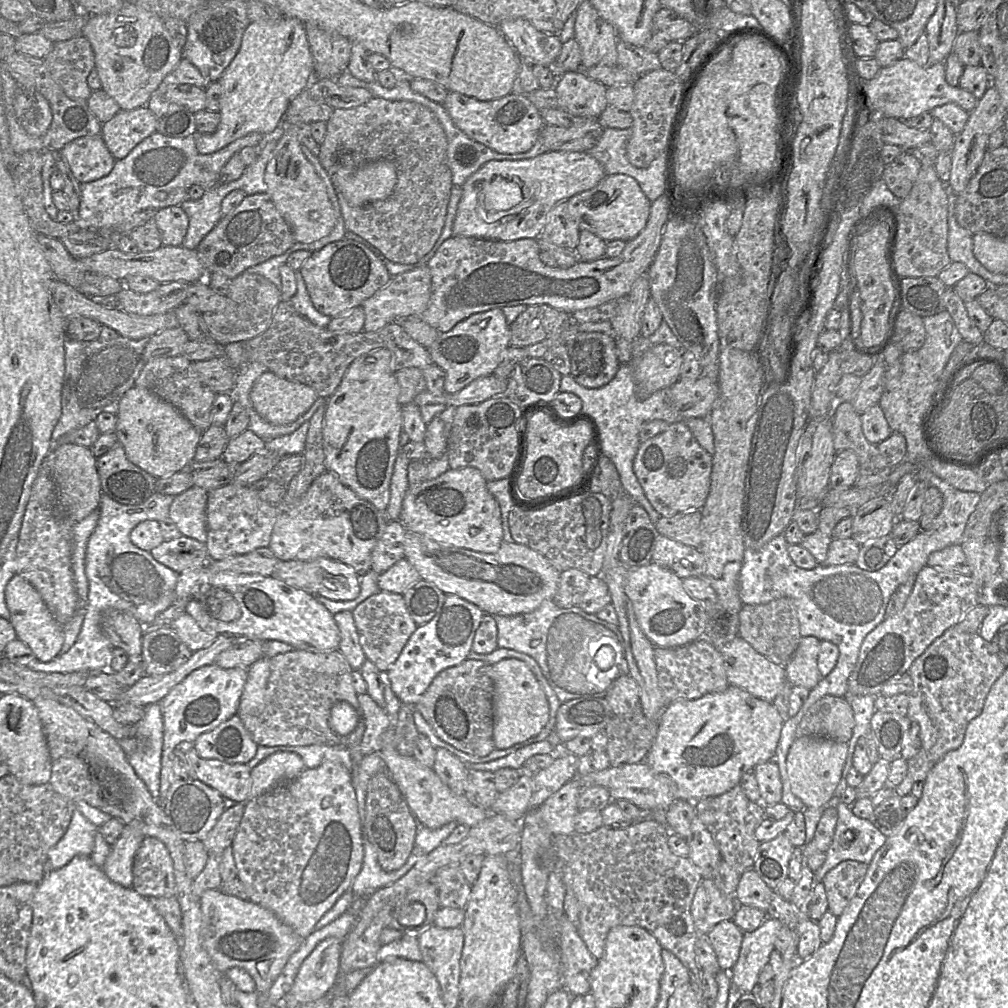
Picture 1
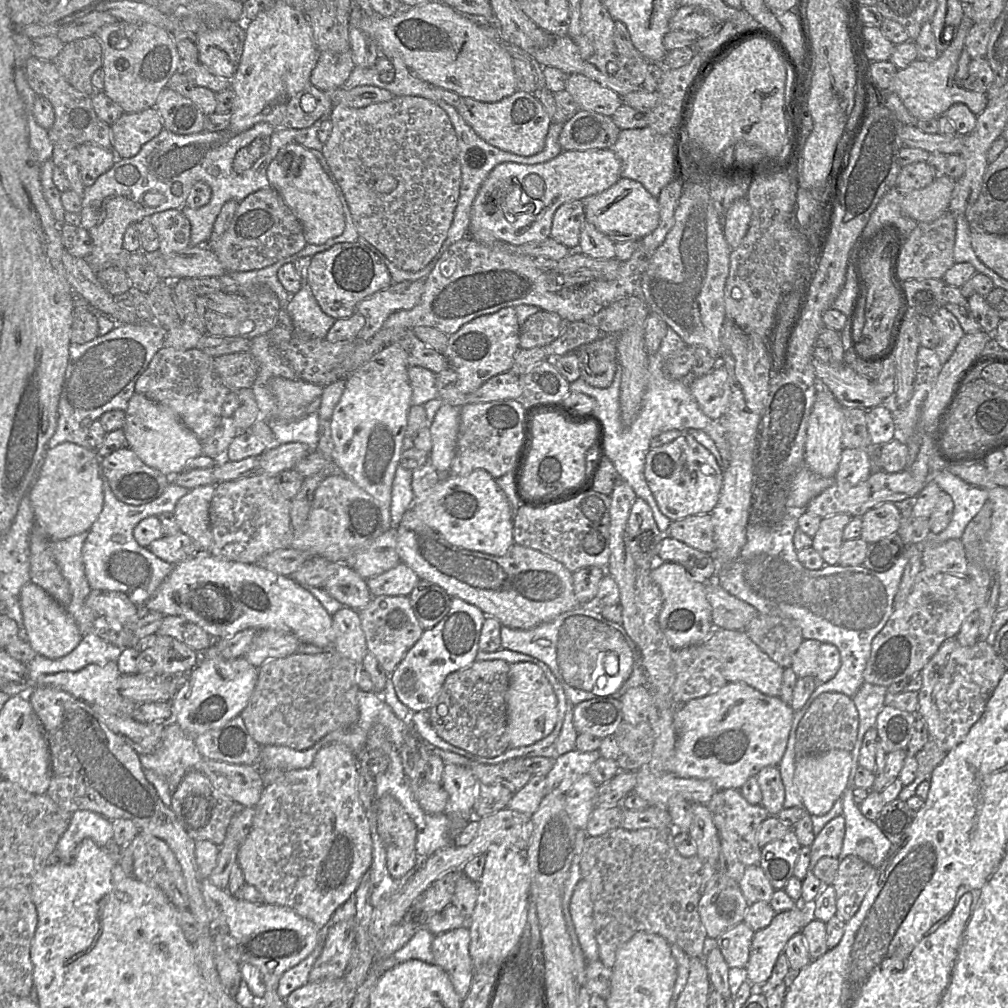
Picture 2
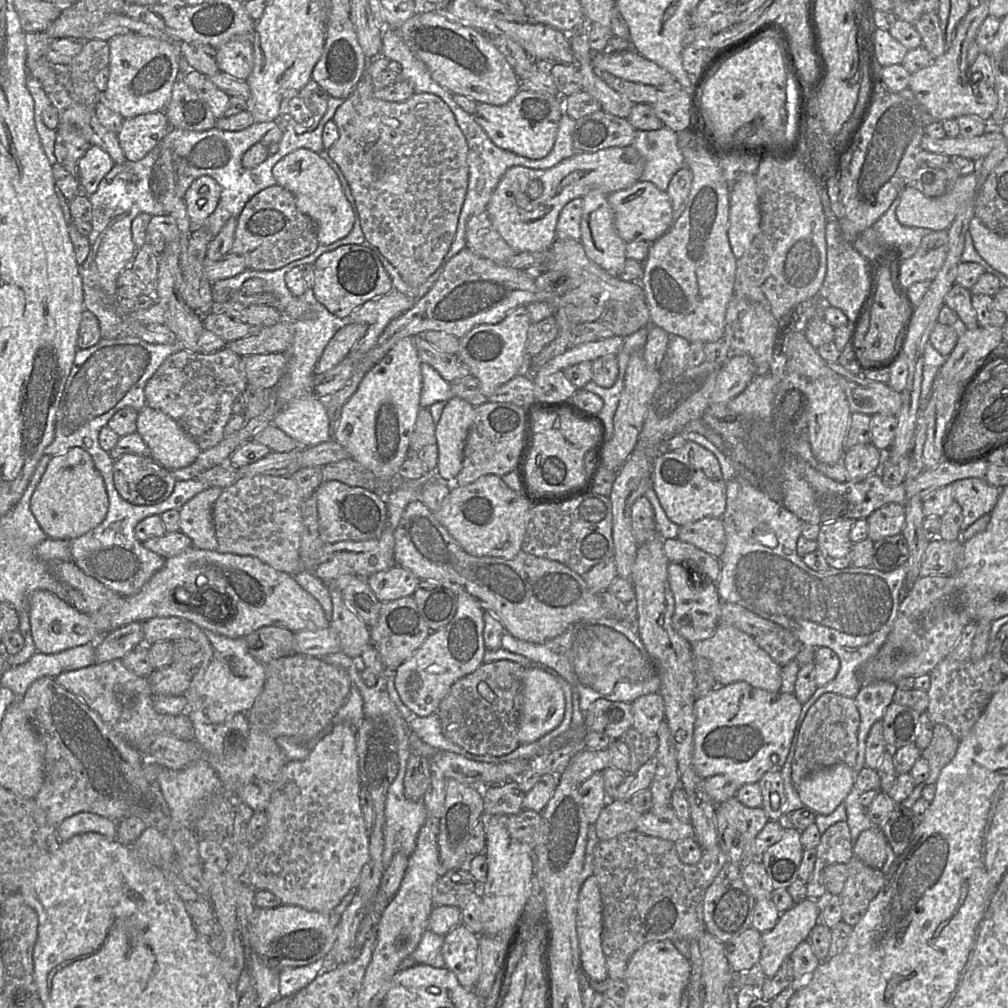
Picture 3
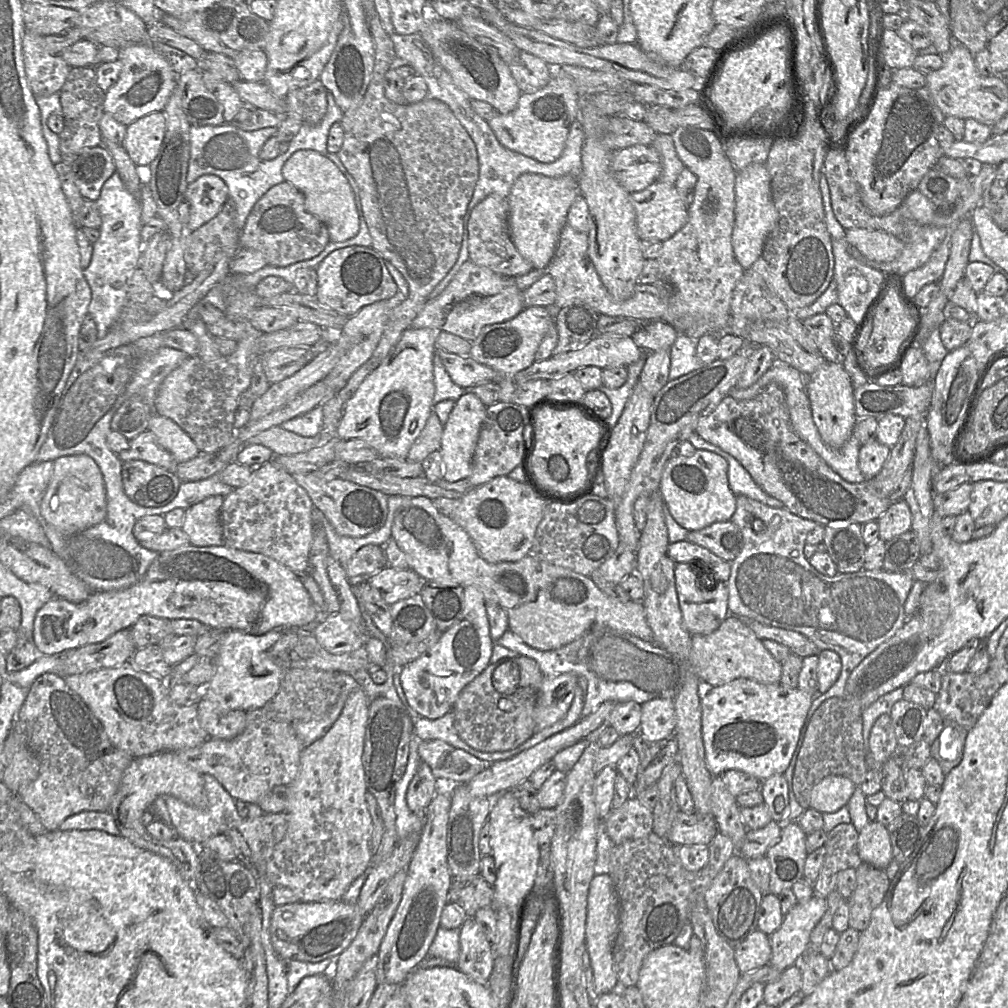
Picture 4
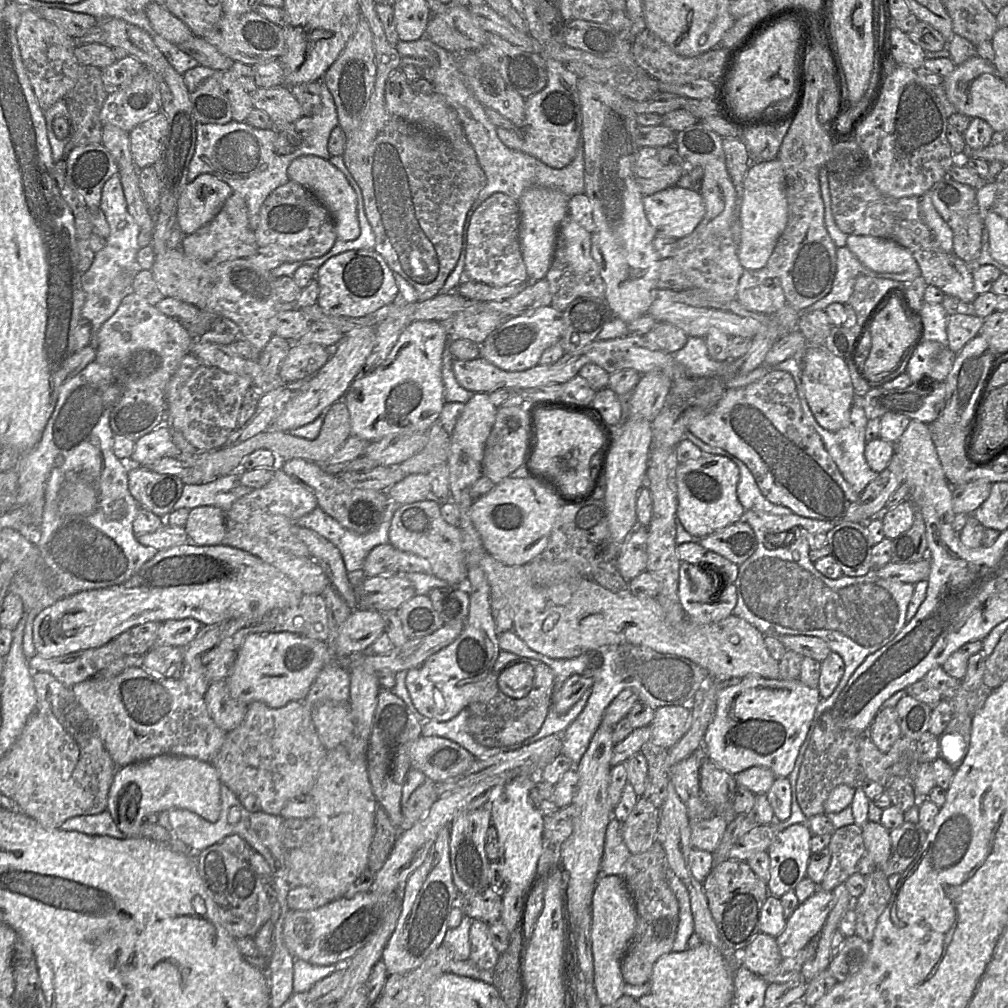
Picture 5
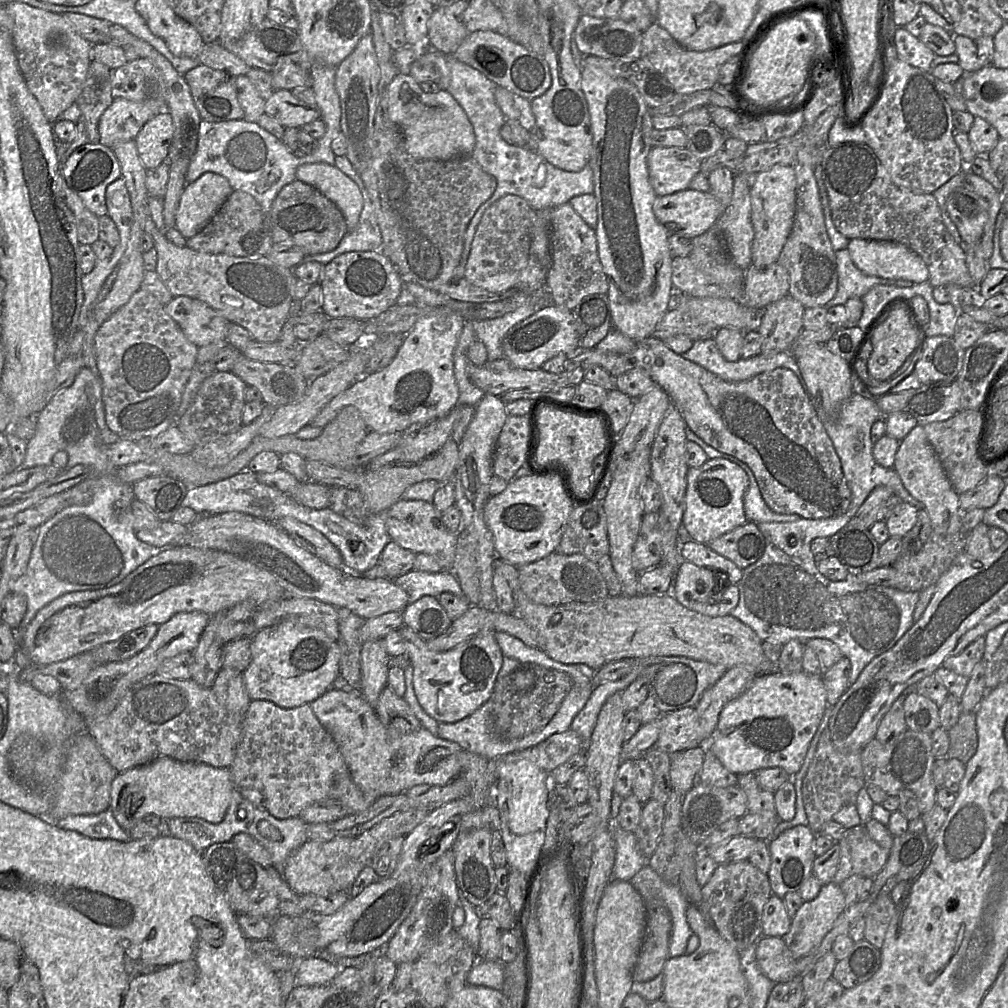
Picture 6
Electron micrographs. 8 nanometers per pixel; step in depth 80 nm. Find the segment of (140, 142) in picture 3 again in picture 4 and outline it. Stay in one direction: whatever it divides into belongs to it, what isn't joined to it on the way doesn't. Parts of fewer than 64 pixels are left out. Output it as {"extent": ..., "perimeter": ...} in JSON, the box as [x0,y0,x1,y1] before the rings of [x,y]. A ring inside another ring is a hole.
{"extent":[122,111,166,173],"perimeter":[[[163,111],[152,112],[127,125],[122,146],[143,173],[159,153],[165,131],[166,116]]]}

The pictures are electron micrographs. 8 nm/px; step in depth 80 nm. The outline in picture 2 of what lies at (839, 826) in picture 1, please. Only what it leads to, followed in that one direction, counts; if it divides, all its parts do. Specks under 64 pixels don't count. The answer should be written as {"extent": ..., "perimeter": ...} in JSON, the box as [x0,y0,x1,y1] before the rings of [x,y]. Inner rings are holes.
{"extent":[841,788,892,868],"perimeter":[[[853,788],[845,789],[842,795],[843,813],[845,819],[845,836],[841,853],[841,861],[847,856],[856,855],[856,847],[864,839],[870,839],[876,848],[877,856],[873,867],[879,868],[892,849],[892,843],[884,835],[875,821],[867,819],[860,811],[853,799]]]}

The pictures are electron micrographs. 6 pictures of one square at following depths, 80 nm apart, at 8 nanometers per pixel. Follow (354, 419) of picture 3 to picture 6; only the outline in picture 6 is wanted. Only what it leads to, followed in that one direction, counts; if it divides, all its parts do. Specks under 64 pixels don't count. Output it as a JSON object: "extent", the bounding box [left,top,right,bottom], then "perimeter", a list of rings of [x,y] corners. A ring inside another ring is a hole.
{"extent":[308,308,464,433],"perimeter":[[[448,308],[419,318],[405,334],[397,355],[386,367],[358,379],[333,398],[308,425],[324,428],[348,405],[355,406],[369,430],[378,433],[400,433],[448,415],[458,406],[453,355],[464,323],[459,314]]]}

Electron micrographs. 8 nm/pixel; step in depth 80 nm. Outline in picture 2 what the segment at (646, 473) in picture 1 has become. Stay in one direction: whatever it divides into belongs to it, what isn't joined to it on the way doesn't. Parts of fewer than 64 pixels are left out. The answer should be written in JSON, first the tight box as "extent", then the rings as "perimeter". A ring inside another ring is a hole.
{"extent":[644,431,722,521],"perimeter":[[[682,431],[680,436],[669,443],[649,449],[645,459],[644,475],[659,509],[671,521],[691,515],[710,514],[718,502],[722,486],[722,469],[714,456],[687,431]]]}

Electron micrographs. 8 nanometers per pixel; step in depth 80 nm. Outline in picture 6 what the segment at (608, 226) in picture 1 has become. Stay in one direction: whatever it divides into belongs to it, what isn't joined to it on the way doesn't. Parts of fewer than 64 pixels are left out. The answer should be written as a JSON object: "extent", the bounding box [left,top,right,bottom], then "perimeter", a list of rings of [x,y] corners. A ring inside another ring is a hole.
{"extent":[652,189,724,238],"perimeter":[[[685,189],[657,196],[652,210],[670,234],[695,238],[717,223],[724,207],[710,192]]]}

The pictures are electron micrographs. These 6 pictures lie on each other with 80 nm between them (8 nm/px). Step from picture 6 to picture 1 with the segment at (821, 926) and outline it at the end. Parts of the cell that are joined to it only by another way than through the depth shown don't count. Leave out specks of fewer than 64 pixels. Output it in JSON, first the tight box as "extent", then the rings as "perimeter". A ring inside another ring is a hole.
{"extent":[731,918,783,993],"perimeter":[[[767,918],[755,931],[744,933],[738,960],[731,969],[731,983],[743,993],[751,992],[758,984],[759,974],[768,963],[783,926],[780,921]]]}

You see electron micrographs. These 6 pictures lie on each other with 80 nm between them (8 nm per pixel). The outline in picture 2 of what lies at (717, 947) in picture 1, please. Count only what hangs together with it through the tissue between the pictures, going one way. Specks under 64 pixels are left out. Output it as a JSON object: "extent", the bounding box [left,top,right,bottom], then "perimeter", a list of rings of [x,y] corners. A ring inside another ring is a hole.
{"extent":[716,922,754,969],"perimeter":[[[741,922],[716,939],[718,948],[729,969],[746,967],[753,935],[754,931]]]}

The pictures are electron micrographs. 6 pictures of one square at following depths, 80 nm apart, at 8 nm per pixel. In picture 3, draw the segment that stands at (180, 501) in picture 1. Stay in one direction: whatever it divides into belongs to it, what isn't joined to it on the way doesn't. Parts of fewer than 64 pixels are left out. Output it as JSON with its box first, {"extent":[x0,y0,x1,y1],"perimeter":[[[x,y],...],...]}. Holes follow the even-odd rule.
{"extent":[179,486,222,550],"perimeter":[[[210,486],[195,495],[179,509],[179,529],[187,535],[193,547],[202,550],[217,550],[212,510],[222,488]]]}

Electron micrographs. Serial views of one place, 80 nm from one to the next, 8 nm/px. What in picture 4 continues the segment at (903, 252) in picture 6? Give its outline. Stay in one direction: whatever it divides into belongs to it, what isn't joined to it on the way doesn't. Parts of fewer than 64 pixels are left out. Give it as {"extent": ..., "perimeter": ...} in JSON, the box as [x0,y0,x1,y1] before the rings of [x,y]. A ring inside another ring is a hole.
{"extent":[846,228,903,263],"perimeter":[[[864,228],[846,230],[846,241],[865,257],[878,263],[895,260],[902,252],[903,244],[884,231]]]}

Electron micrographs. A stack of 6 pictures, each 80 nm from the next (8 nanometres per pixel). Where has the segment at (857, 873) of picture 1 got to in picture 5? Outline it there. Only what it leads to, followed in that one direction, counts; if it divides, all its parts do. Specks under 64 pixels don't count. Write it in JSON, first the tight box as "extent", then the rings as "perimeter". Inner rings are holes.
{"extent":[852,869,892,942],"perimeter":[[[881,869],[864,876],[865,889],[854,900],[852,909],[856,919],[856,935],[870,942],[874,936],[878,919],[891,899],[892,890],[887,876]]]}

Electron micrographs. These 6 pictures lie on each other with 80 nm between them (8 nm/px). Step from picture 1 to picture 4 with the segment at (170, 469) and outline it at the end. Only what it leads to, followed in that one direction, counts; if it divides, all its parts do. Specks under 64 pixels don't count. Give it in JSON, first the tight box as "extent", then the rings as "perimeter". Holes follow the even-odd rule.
{"extent":[148,413,199,463],"perimeter":[[[154,413],[148,423],[148,430],[156,436],[161,447],[169,451],[177,463],[195,458],[199,449],[192,438],[173,420]]]}

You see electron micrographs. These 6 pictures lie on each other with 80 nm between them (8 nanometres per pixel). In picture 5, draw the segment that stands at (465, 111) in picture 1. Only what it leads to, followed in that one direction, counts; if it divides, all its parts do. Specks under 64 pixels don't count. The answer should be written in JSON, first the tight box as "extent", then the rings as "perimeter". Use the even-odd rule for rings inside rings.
{"extent":[496,57,582,169],"perimeter":[[[550,57],[544,59],[546,62],[548,81],[540,92],[525,99],[524,126],[515,130],[506,130],[497,127],[496,132],[499,139],[508,148],[531,155],[551,168],[561,169],[572,162],[578,146],[582,144],[582,117],[577,87],[579,78],[573,72],[567,70],[565,64]]]}

